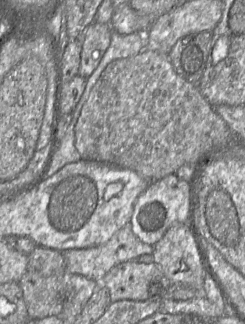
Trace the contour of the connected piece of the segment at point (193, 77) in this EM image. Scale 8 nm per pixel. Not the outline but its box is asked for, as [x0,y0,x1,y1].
[167,31,212,85]

